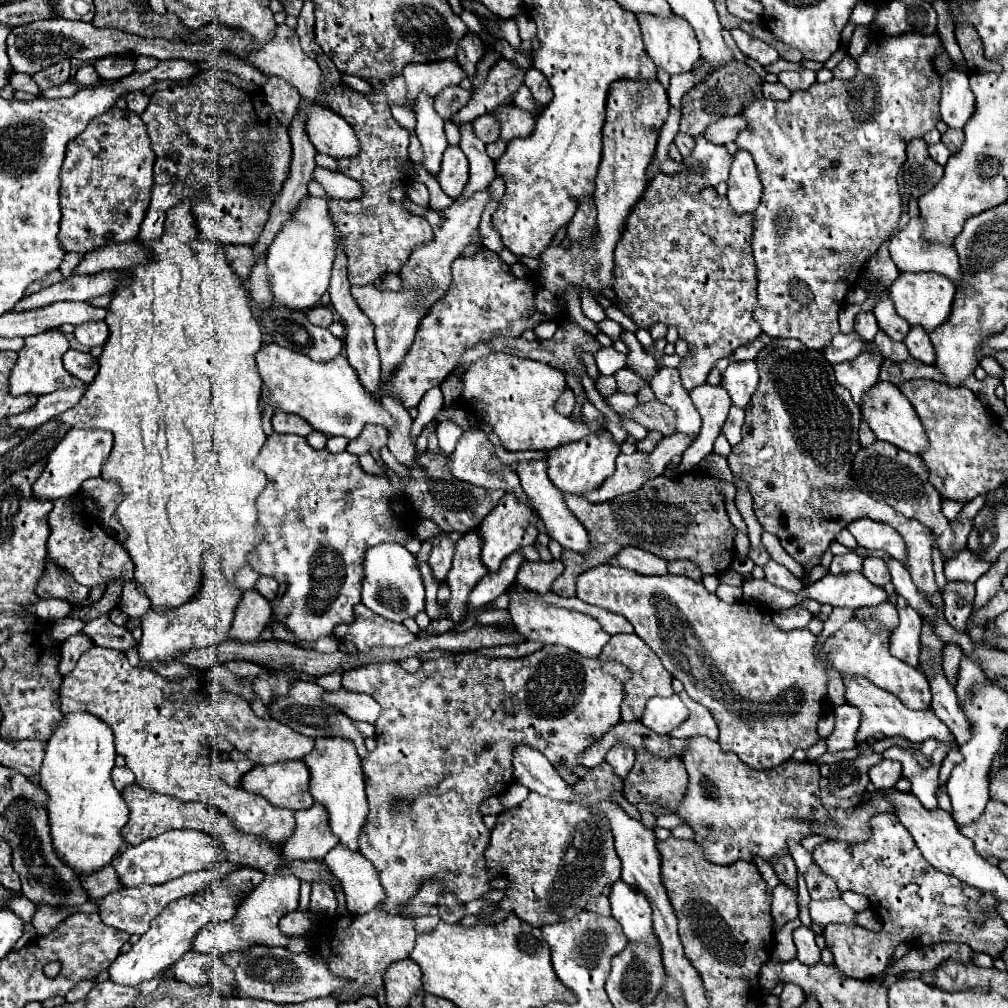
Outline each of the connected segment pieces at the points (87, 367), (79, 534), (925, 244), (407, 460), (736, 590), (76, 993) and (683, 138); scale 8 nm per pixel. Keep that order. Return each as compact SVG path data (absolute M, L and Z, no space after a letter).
M68 349L62 359L64 359L66 371L72 373L74 377L82 379L84 383L92 383L92 379L98 373L98 359L92 357L90 353L76 351L76 349Z
M64 497L64 499L56 499L54 507L48 515L48 525L50 525L50 537L48 537L48 557L52 561L56 561L56 565L60 565L60 569L66 569L68 573L72 573L72 577L86 587L98 587L102 585L104 589L114 583L120 581L122 585L130 583L134 579L134 565L132 559L128 557L128 553L120 547L120 543L106 531L106 527L102 525L102 521L98 517L94 517L88 511L78 511L74 505L74 497Z
M912 217L908 227L900 231L896 237L892 237L888 249L892 253L892 259L900 267L900 271L908 273L924 273L924 271L936 271L950 281L954 281L956 287L962 283L962 271L958 263L956 249L952 245L942 243L930 243L922 235L924 219Z
M382 397L382 401L384 401L384 407L392 413L392 417L398 421L398 429L394 433L390 433L390 437L388 437L388 449L396 457L398 463L410 467L416 459L414 445L412 445L412 441L408 441L410 439L412 417L400 405L400 401L396 401L396 397Z
M720 583L720 587L716 589L716 595L722 599L722 601L728 601L728 603L736 603L742 599L742 587L734 587L734 585L724 585Z
M82 981L82 983L78 983L78 985L66 995L66 1001L74 1003L74 1001L78 1001L80 997L86 997L86 993L92 989L92 985L94 985L94 981Z
M678 133L678 135L676 135L676 139L674 139L674 143L676 143L676 147L680 149L682 157L686 157L686 155L690 153L690 149L694 147L694 139L692 139L692 137L688 137L686 133Z

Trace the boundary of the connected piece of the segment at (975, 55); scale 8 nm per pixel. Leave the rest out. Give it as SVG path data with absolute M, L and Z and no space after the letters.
M968 23L958 24L955 35L970 69L1000 71L1000 65L998 63L989 61L984 57L980 38L972 25Z

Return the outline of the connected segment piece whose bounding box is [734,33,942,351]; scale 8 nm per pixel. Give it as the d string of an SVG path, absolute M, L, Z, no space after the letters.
M876 33L868 45L868 49L856 57L858 73L850 81L832 79L828 83L814 83L806 91L796 91L788 101L772 101L772 99L756 99L748 109L742 111L742 117L746 121L746 127L738 133L736 145L738 149L748 151L758 167L760 181L764 185L762 201L758 209L754 211L754 241L752 251L758 267L758 307L754 309L754 319L760 323L762 331L768 337L788 337L802 341L808 349L822 351L830 345L832 337L840 333L838 325L838 313L846 301L846 295L850 289L854 289L860 281L864 263L876 255L876 249L890 237L890 233L896 229L902 207L900 207L900 191L898 191L898 169L906 161L906 148L908 141L914 137L923 137L926 131L934 129L940 121L938 101L940 101L940 75L936 73L932 59L934 53L938 53L942 47L938 35L920 35L920 33L904 33L900 37L888 37L884 33Z

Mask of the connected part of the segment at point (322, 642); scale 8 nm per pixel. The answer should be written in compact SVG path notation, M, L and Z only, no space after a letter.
M324 637L324 639L318 639L314 645L312 645L312 649L316 649L316 651L324 651L324 653L334 653L336 649L338 649L338 639L336 637Z

